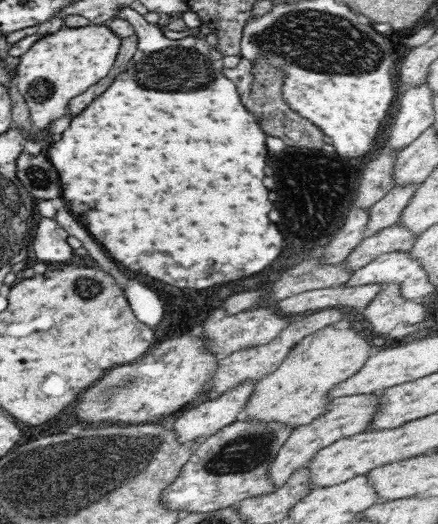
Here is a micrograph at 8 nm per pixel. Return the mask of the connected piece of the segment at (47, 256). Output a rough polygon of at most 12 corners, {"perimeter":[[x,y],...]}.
{"perimeter":[[42,215],[33,247],[39,261],[61,265],[74,257],[69,233]]}

